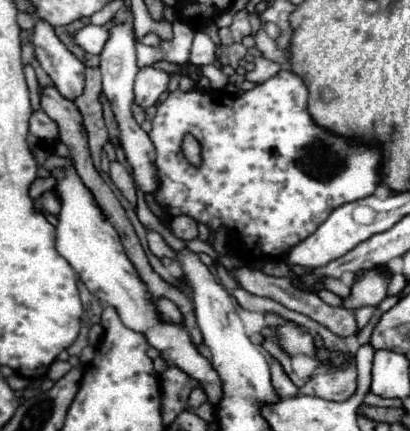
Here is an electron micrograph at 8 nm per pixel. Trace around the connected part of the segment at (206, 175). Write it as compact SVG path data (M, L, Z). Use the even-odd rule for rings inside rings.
M280 70L270 80L256 84L242 96L226 90L210 92L172 92L158 104L152 120L150 140L156 146L160 188L154 194L160 206L168 208L170 216L188 214L210 226L212 232L228 228L238 236L242 250L260 256L284 256L302 236L310 236L330 212L350 200L374 194L380 184L382 152L376 146L364 146L356 140L336 136L314 124L306 108L308 90L300 76L290 70ZM184 134L194 134L202 144L202 166L194 168L182 154Z

